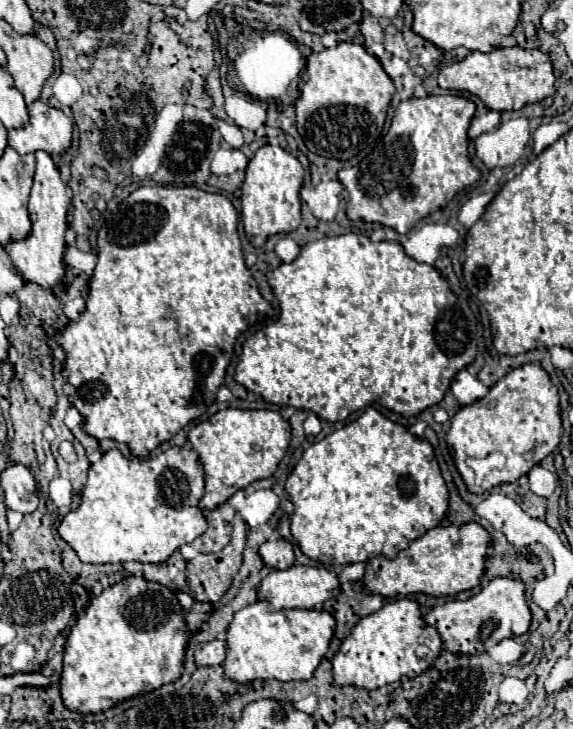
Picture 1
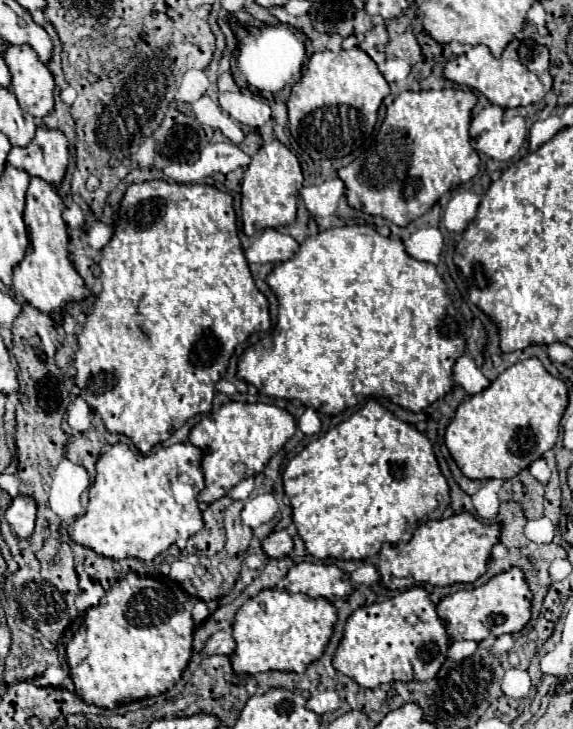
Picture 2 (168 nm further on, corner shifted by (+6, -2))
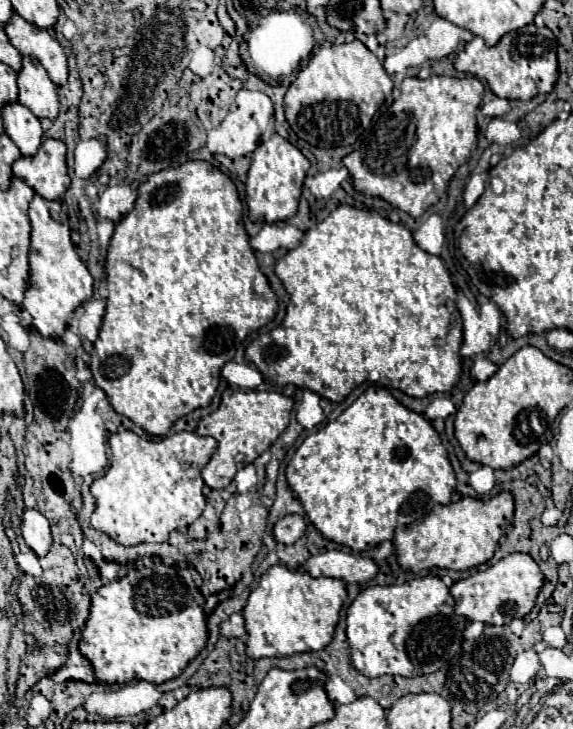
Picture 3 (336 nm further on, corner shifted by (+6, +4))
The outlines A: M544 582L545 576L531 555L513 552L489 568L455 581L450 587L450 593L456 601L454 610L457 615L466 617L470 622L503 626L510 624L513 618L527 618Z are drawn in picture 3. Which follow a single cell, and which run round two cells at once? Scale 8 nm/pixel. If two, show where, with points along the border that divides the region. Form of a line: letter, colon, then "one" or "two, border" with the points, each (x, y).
A: one

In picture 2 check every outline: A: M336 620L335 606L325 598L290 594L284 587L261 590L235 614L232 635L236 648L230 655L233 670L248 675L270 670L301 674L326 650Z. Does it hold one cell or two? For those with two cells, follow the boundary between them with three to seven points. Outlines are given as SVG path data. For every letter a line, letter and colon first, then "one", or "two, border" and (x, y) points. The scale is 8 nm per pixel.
A: one

